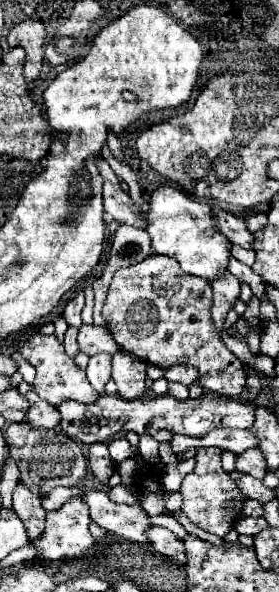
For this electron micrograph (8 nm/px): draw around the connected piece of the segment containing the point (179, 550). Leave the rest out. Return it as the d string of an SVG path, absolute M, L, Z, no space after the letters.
M154 526L154 528L148 530L148 538L152 540L152 546L154 546L156 552L160 552L162 556L174 558L174 560L178 560L180 564L186 564L184 544L182 544L182 540L178 540L170 530Z

